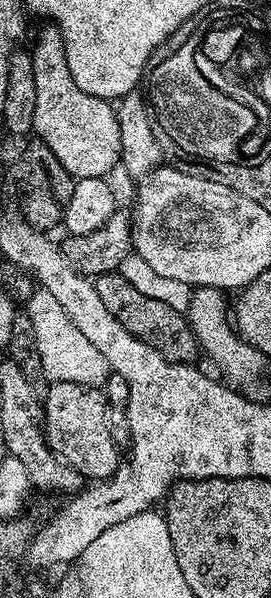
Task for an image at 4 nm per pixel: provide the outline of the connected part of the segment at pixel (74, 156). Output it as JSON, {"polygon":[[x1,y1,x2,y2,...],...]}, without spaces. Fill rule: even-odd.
{"polygon":[[50,23,44,26,39,33,39,42,29,49,37,89,32,121,34,136,57,155,57,163,61,163,72,178,106,178,107,172,118,163,119,152,125,146,116,106,110,100,81,91,81,87,73,83,61,31]]}

